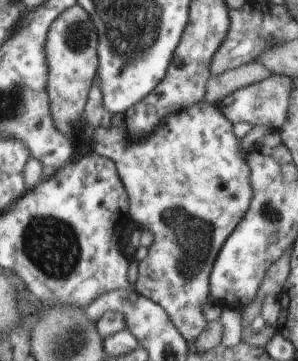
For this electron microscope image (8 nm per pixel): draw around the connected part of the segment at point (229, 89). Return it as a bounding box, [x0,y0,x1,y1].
[202,60,271,106]

